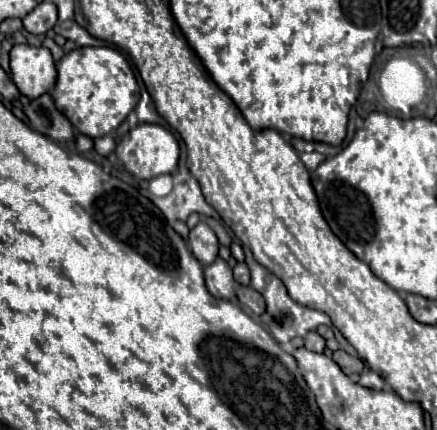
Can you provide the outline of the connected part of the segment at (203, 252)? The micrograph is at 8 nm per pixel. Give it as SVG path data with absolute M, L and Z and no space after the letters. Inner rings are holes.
M203 221L197 223L195 229L191 229L189 247L191 247L191 253L197 257L197 261L203 265L213 263L213 259L217 259L217 253L219 253L217 237L211 231L211 227Z

